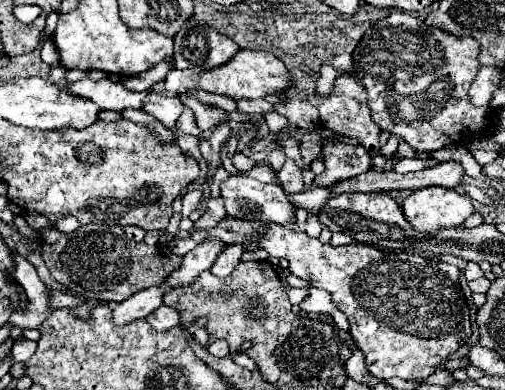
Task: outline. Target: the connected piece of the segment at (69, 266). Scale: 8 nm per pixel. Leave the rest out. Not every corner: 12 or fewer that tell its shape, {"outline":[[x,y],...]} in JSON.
{"outline":[[120,225],[40,229],[42,259],[74,295],[124,301],[182,259]]}

